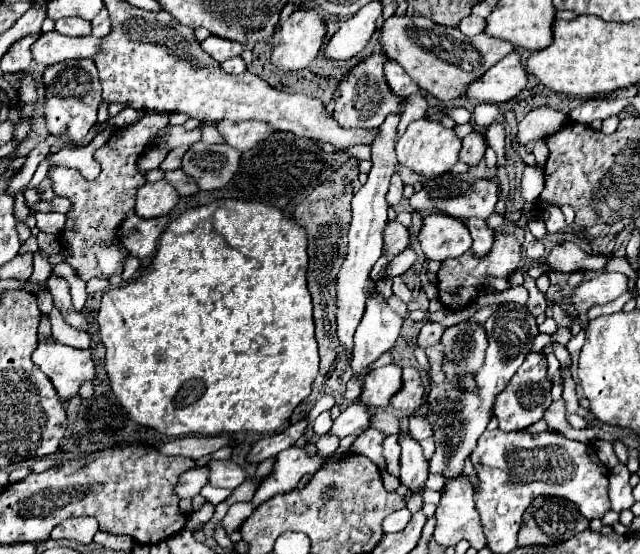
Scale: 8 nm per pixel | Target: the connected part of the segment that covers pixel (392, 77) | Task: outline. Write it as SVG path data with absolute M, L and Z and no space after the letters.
M390 58L384 62L384 76L386 76L390 90L400 98L406 98L406 96L414 94L416 90L420 90L418 84L414 84L414 80L404 72L404 68Z

